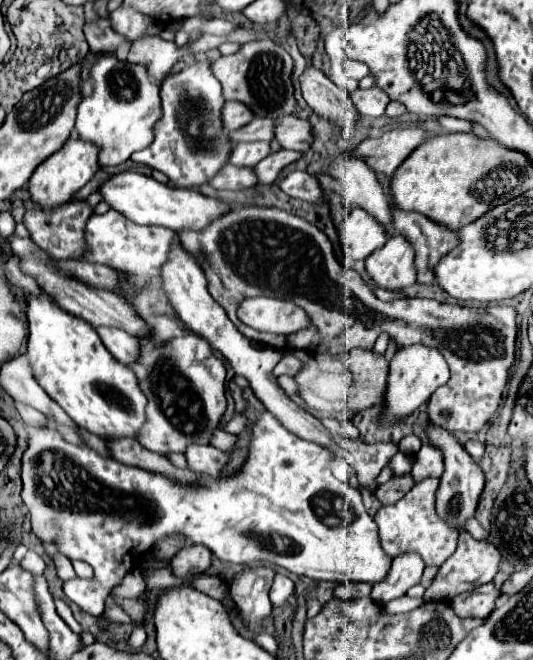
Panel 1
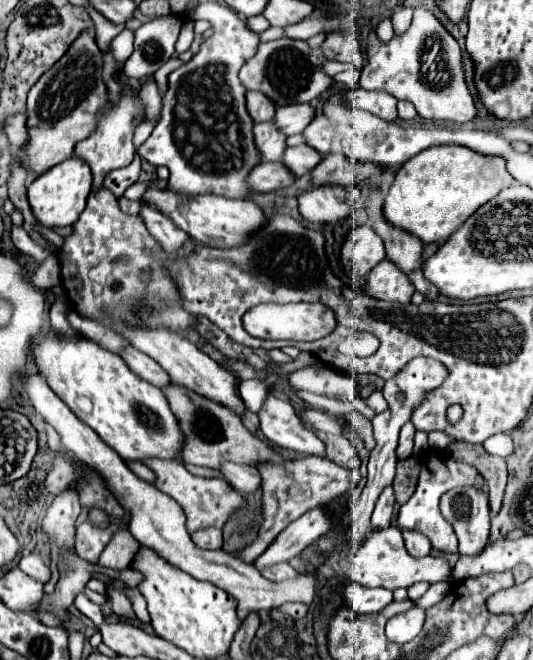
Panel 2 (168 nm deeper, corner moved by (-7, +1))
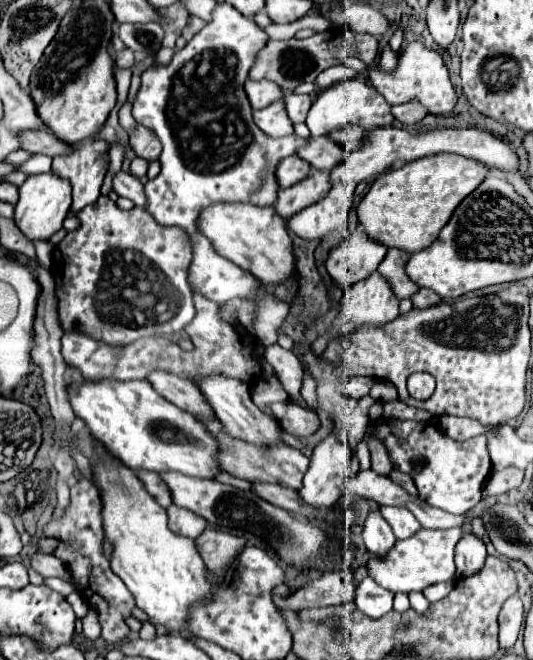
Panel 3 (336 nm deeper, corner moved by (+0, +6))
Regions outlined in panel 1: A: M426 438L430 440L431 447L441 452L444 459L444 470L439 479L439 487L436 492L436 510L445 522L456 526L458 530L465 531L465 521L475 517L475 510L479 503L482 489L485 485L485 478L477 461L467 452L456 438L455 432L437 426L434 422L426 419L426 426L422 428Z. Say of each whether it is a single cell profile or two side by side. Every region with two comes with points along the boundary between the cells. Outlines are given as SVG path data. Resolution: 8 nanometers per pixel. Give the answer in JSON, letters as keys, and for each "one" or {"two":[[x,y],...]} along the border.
{"A":"one"}

